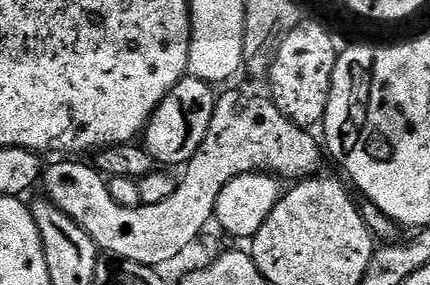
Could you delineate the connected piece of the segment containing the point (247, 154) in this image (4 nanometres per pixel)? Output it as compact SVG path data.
M230 90L227 94L219 93L217 95L214 111L212 112L212 125L208 127L208 136L204 136L204 144L200 144L200 148L196 152L196 156L192 156L192 160L187 162L184 167L184 173L186 175L183 178L179 177L177 179L178 187L176 192L172 192L172 196L168 196L168 200L164 200L161 204L148 204L147 206L125 206L124 204L116 204L116 200L112 200L112 192L108 185L107 179L103 175L99 174L97 170L94 169L93 165L87 164L86 166L82 163L82 160L62 160L66 162L54 162L45 167L44 173L40 179L41 189L46 189L45 197L52 204L56 204L56 208L60 208L60 212L64 212L72 220L76 220L76 224L80 224L80 228L84 228L84 232L88 232L88 236L98 245L99 251L108 253L107 255L113 256L115 259L121 260L123 262L135 262L136 264L144 264L151 268L162 268L165 262L170 262L173 258L178 258L198 237L202 234L202 225L206 221L211 221L214 218L214 209L218 203L218 197L220 192L229 184L229 182L234 178L239 178L245 174L260 174L267 173L277 176L279 179L287 180L303 180L306 178L313 178L323 169L322 166L322 154L324 158L324 150L318 142L313 138L311 131L309 129L292 124L292 120L288 120L283 114L273 104L273 101L269 97L263 96L263 98L249 98L246 94L241 94L238 90Z

